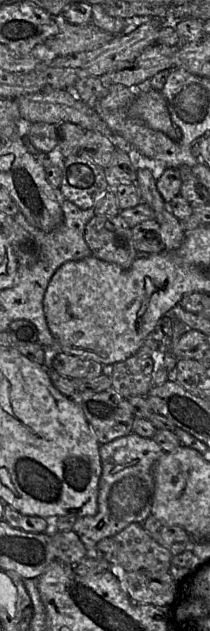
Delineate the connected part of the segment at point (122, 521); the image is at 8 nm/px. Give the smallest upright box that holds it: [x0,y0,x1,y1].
[73,433,165,552]

